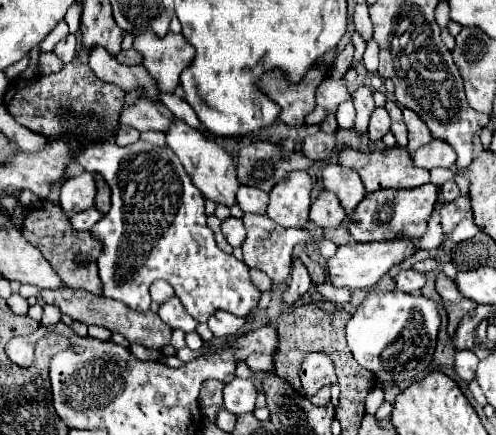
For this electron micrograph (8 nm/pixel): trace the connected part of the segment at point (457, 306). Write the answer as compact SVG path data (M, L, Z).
M439 273L437 277L437 293L443 297L443 303L445 303L445 309L447 309L447 315L449 315L449 325L447 325L447 333L449 335L455 335L457 331L457 325L459 321L463 319L463 315L467 315L469 311L473 311L473 307L477 307L477 303L473 303L471 299L463 297L457 289L457 285L443 273Z

